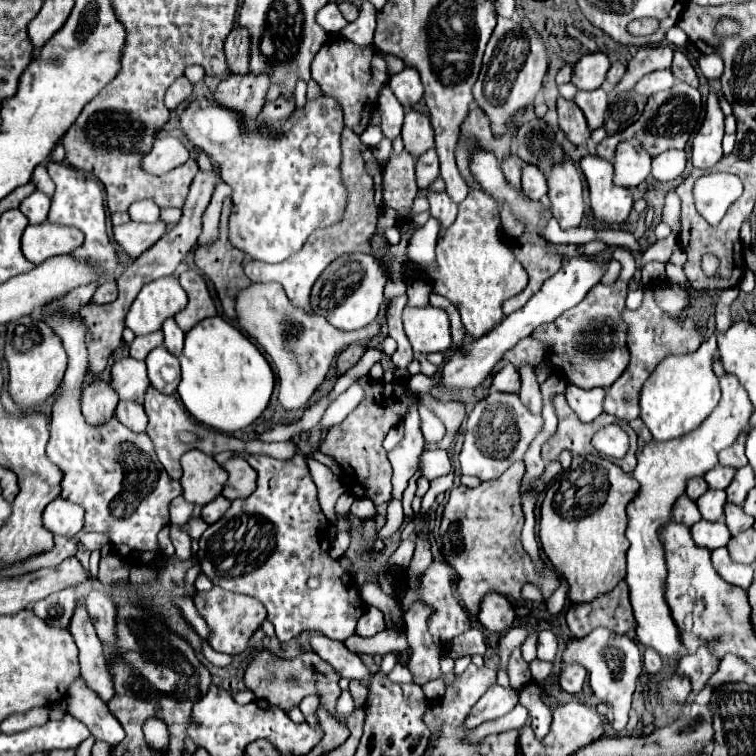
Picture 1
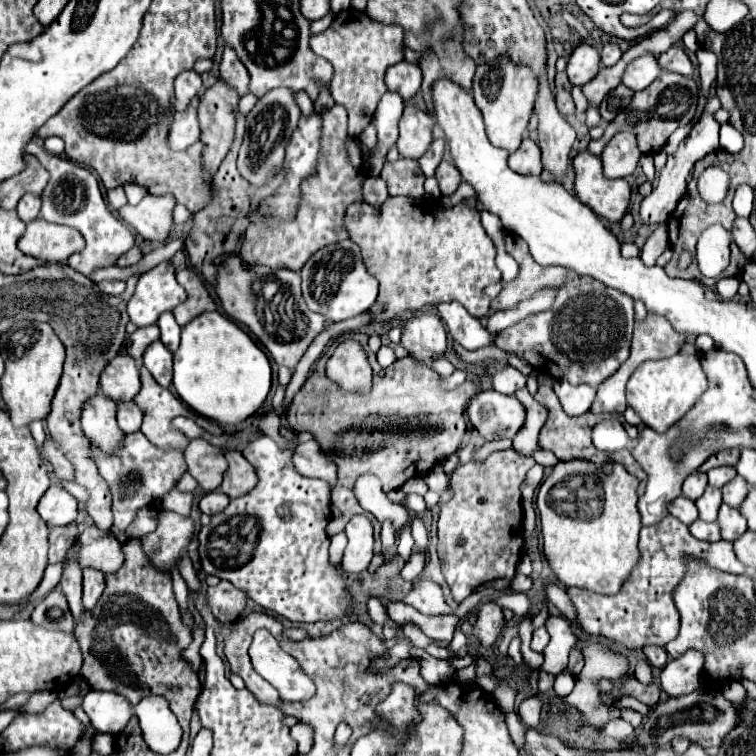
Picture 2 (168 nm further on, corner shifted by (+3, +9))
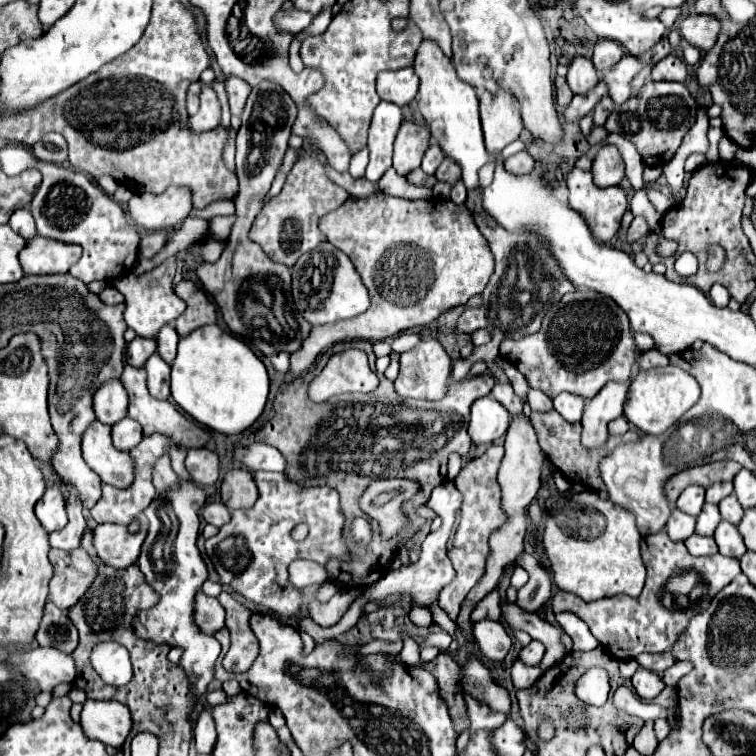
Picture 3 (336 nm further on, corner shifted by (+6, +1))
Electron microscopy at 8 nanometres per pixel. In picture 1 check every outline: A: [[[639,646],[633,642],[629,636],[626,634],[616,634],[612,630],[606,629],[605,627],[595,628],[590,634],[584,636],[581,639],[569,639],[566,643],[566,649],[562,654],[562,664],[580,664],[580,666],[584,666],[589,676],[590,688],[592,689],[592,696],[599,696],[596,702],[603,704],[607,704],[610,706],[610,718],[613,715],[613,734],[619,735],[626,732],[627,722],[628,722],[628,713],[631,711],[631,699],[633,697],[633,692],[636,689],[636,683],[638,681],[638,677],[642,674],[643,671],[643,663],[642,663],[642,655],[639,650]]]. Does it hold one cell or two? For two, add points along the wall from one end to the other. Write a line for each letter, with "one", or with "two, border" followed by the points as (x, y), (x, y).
A: one

